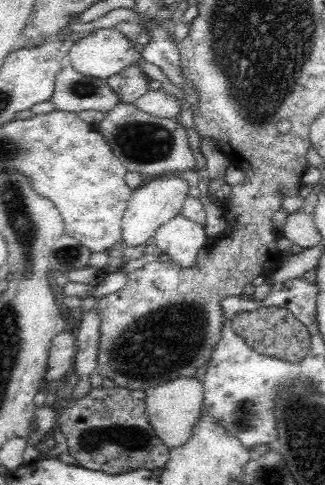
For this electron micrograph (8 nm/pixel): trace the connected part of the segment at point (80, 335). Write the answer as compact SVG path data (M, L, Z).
M95 307L80 315L75 329L77 353L72 373L80 376L80 382L71 393L71 399L80 399L92 389L90 374L97 370L98 351L100 351L101 317L99 308Z

